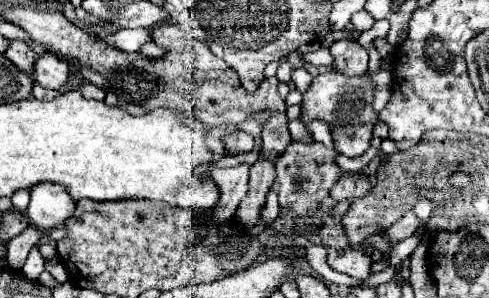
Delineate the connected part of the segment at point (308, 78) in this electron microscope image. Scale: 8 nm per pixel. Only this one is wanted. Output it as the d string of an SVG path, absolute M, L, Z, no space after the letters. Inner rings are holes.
M296 69L294 71L294 85L300 93L304 93L312 83L312 75L306 71L306 69Z

